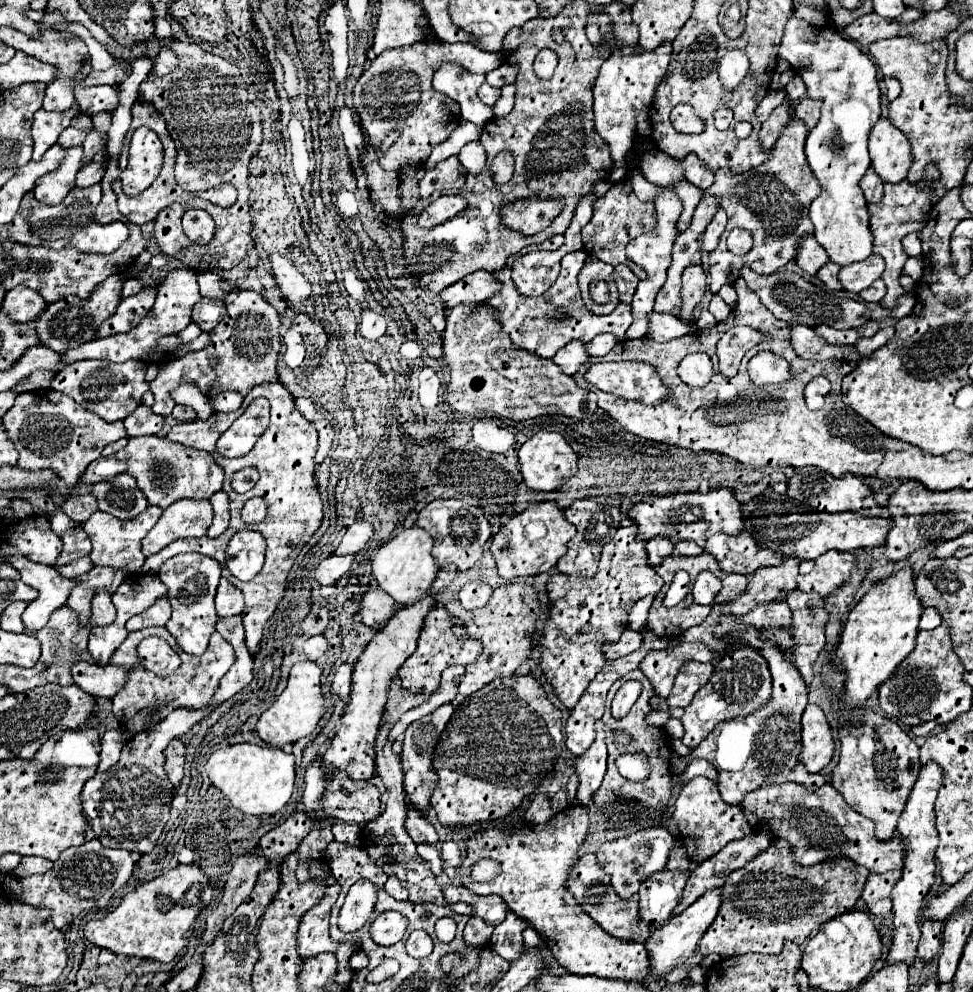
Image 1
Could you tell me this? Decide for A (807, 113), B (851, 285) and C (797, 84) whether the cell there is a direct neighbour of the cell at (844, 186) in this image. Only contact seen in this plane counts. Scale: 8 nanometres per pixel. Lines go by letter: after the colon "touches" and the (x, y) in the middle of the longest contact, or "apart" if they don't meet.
A: touches (819, 110)
B: touches (856, 262)
C: touches (804, 83)

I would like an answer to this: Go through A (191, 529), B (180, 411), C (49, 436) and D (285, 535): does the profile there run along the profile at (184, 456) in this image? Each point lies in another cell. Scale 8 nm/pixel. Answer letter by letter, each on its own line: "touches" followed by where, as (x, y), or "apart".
A: touches (186, 498)
B: apart
C: touches (87, 467)
D: touches (222, 469)

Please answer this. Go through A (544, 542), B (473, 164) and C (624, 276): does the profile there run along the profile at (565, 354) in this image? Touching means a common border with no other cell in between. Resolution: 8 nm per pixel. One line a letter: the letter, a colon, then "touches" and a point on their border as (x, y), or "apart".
A: apart
B: apart
C: apart

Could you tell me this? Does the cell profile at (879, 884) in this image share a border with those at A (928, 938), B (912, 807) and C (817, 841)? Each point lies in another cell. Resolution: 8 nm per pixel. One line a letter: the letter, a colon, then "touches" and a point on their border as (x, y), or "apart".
A: apart
B: touches (890, 893)
C: touches (885, 871)

